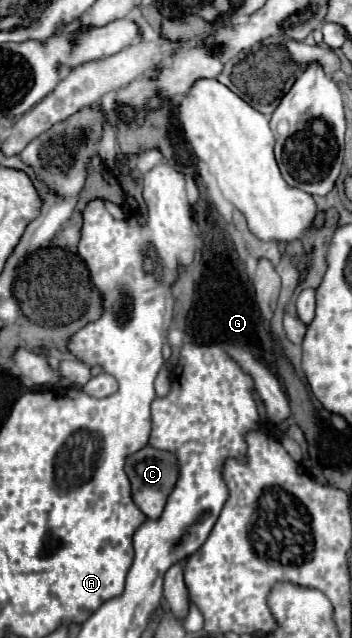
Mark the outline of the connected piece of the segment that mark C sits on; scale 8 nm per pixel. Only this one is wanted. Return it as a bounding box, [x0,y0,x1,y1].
[124,445,178,519]

